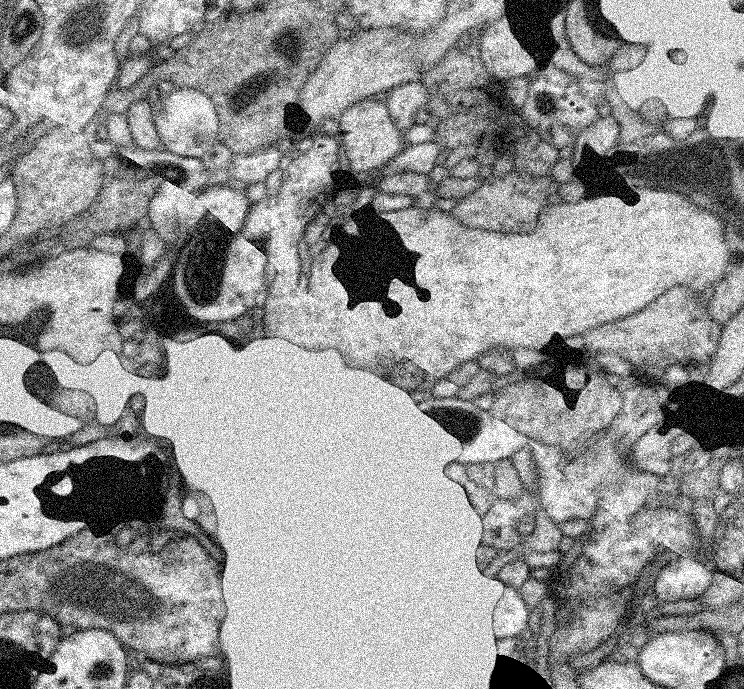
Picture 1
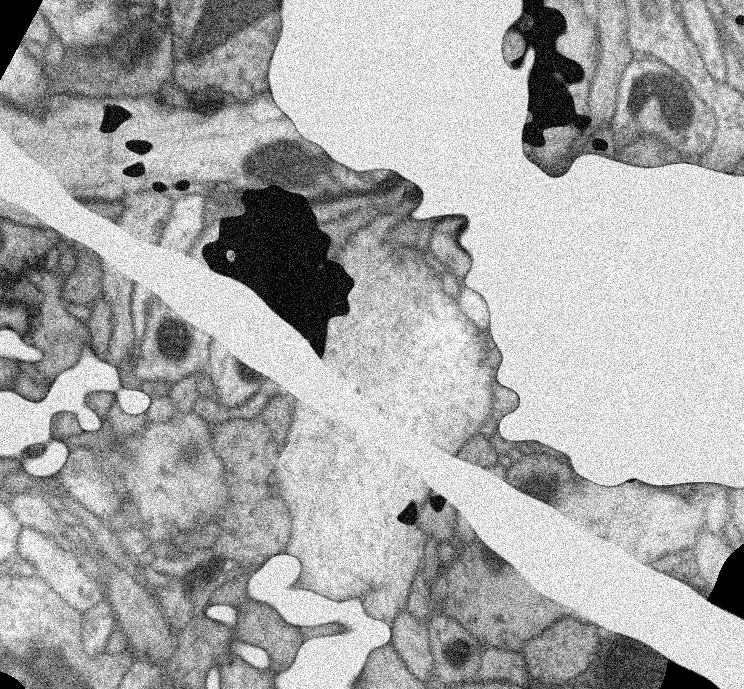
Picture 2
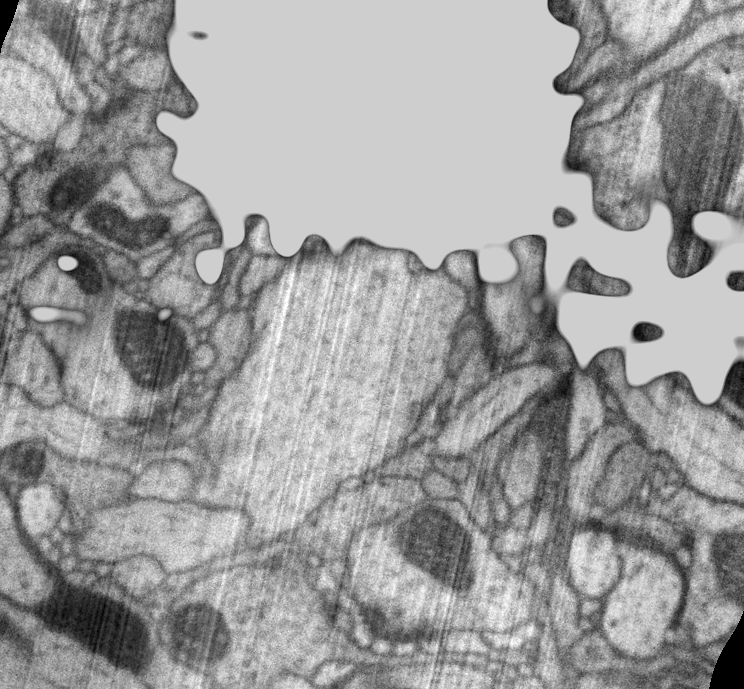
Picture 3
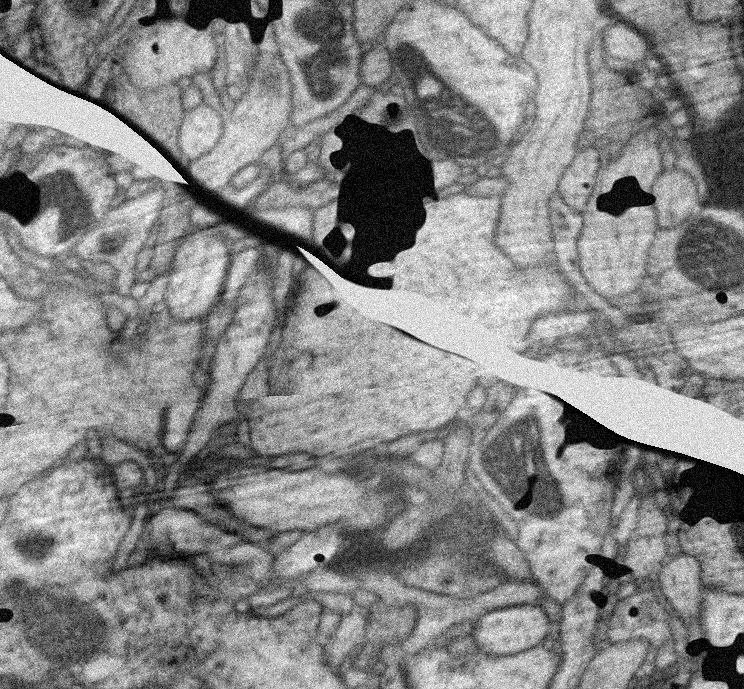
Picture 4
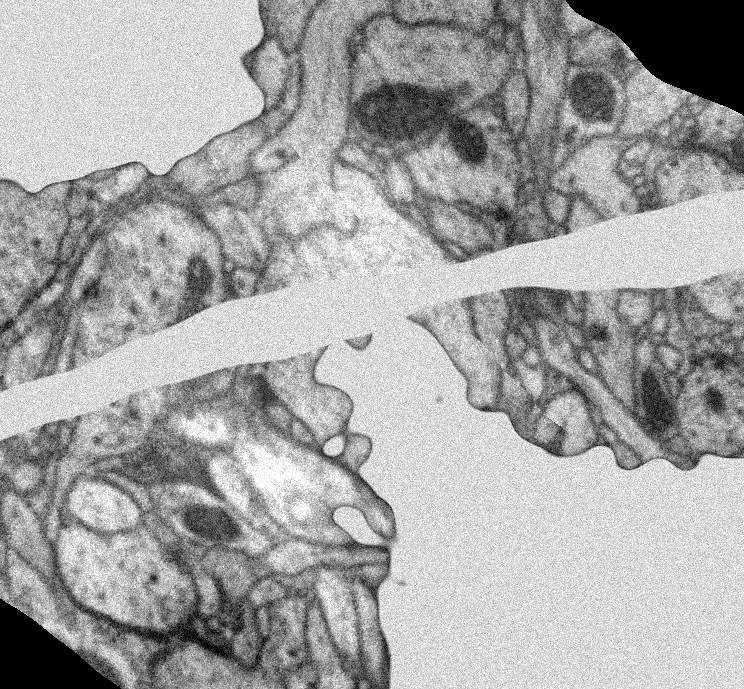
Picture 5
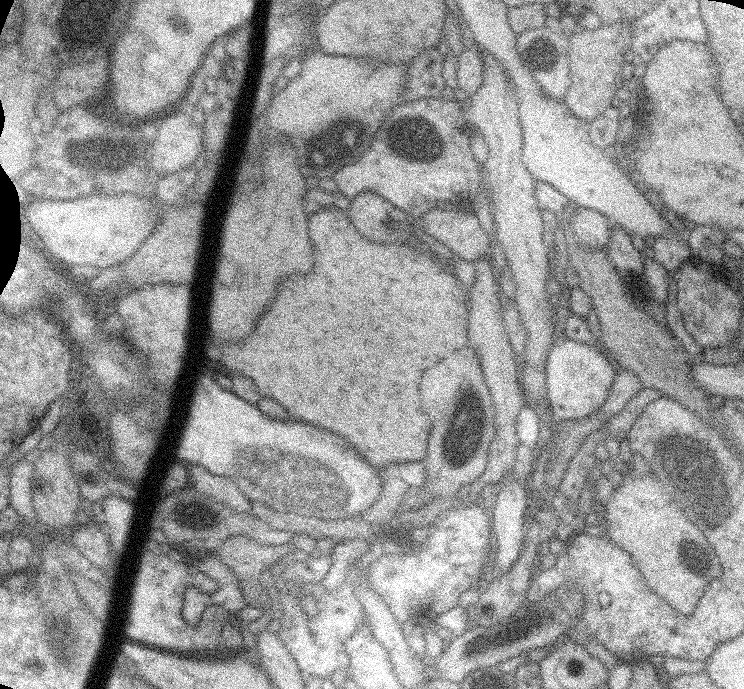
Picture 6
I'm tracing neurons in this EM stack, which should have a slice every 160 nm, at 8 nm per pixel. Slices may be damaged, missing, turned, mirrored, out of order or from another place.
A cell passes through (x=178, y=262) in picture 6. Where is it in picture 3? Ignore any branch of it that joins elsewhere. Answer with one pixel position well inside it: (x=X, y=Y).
(x=182, y=537)

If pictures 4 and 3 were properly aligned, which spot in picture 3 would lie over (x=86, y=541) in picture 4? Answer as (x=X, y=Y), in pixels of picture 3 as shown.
(x=616, y=140)

